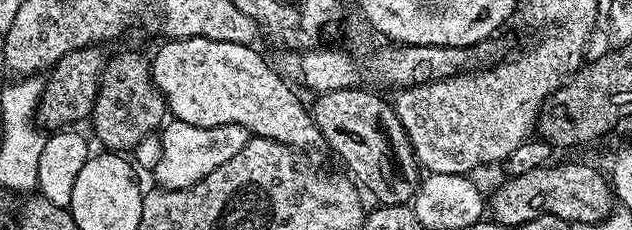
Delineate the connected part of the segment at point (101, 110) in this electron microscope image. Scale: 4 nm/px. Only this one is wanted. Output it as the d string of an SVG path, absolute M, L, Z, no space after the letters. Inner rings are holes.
M120 52L113 60L111 57L100 74L100 85L90 117L90 125L96 131L97 138L105 144L103 147L121 154L134 150L142 138L153 135L165 120L164 95L152 81L149 57L139 56L136 52Z

